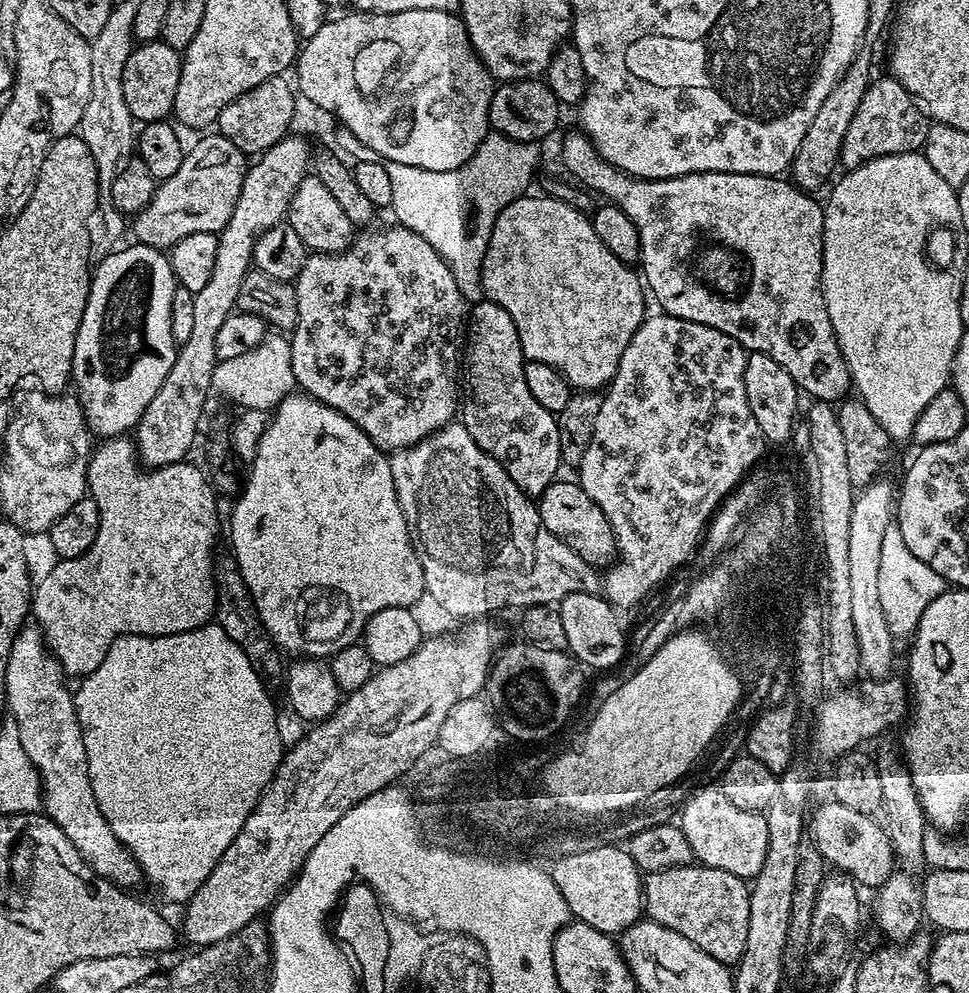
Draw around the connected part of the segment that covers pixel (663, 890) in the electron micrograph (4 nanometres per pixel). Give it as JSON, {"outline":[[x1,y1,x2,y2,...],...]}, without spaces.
{"outline":[[693,862,686,866,674,866,670,870,649,872,643,877,643,882,644,912,647,919,682,934,682,938,690,938,690,942,694,942,698,950,704,950,727,966,739,961,746,950,746,934,750,926,750,888,739,876]]}

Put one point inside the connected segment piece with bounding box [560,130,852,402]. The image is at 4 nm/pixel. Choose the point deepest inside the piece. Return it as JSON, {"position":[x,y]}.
{"position":[741,252]}

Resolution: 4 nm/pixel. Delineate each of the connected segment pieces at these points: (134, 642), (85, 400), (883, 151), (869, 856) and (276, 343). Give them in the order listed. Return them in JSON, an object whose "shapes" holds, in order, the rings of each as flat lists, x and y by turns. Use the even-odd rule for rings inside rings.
{"shapes":[[[216,622,203,624,182,634,169,636,120,636,110,646,106,658,102,658,102,666,79,681,80,689,74,692,76,713,82,730,82,738,88,755,88,773,94,786,94,798,114,834,127,848,132,850,140,866,143,879,149,880,172,904,187,905,189,898,210,878,214,866,222,858,222,854,234,842,238,830,250,818,258,798,264,788,272,780,284,759,286,743,276,729,276,708,272,705,272,696,268,693,269,685,262,679,258,668,250,662,238,642,234,642,226,630]],[[133,243,133,248,124,248,113,250,103,257,104,260,100,265,95,265,94,271,90,276,88,285,88,301,86,302,86,310,82,314,82,322,78,326,78,334,74,342,74,358,72,359,72,379,71,383,76,384,74,389,75,395,80,401,84,417,88,420,89,429,97,437,111,438,113,436,123,436,131,433,139,424,142,414,146,410,146,406,150,406,150,402,154,398,154,394,158,394,158,390,162,386,162,382,166,382,166,374,170,374,170,366,174,366,174,358,176,357,176,349,178,347,176,340,170,334,170,302,174,298,174,290,178,287,176,276,172,272,172,267,168,261,167,255,161,249,151,248,145,244]],[[878,76,869,83,866,94,862,94,858,111,846,129,846,138,842,138,840,164,845,169,857,168,874,158,920,152,926,142,930,120,916,97,910,95,895,76]],[[829,799,828,804,820,804,816,813,810,816,810,833,816,843,820,855,833,869,847,874,857,885,876,890,890,878,894,871,894,855,891,840,881,821,867,812,850,810,850,806,842,806,842,802]],[[269,334,261,344,256,344,238,358,221,360,212,375,212,392,217,397,225,396,232,404,241,404,241,409,272,410,297,387,292,365,292,345,284,334]]]}

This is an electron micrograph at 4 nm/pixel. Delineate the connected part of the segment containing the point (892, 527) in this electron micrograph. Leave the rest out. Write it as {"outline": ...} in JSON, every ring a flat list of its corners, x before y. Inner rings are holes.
{"outline":[[895,522,888,524,882,536,878,570,878,596,887,625,895,637,915,633,926,606,945,591,946,582,906,547]]}

